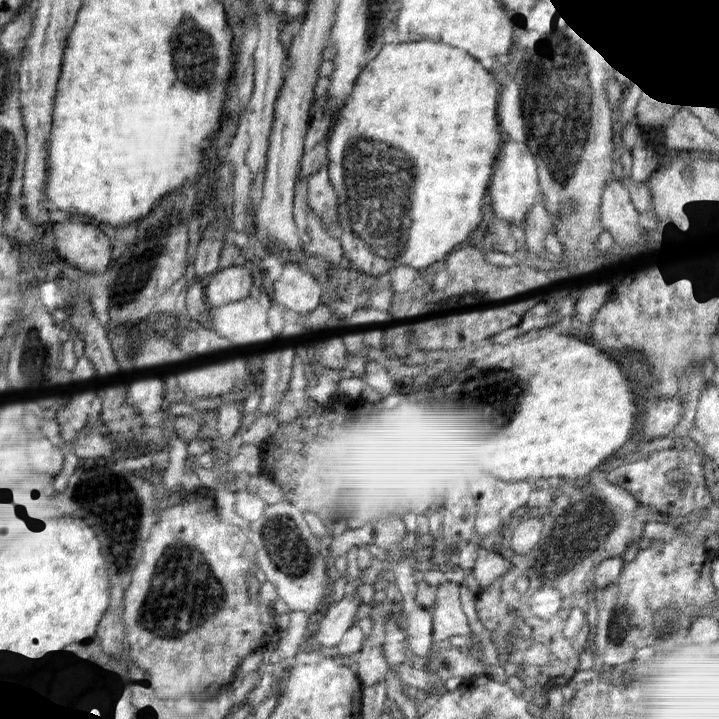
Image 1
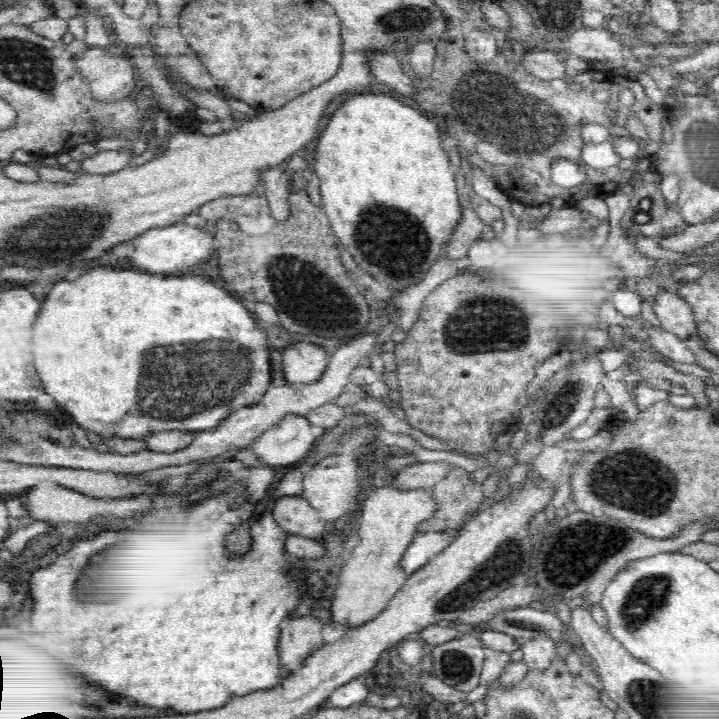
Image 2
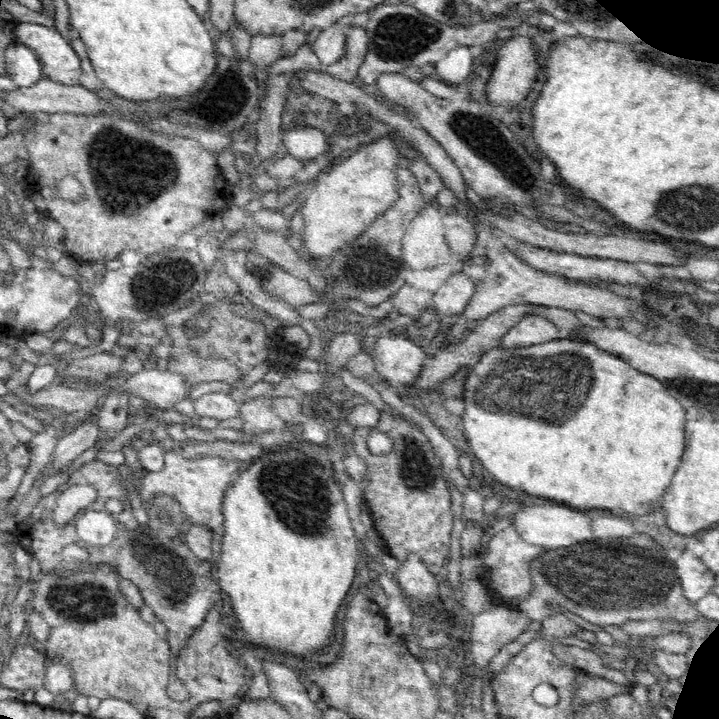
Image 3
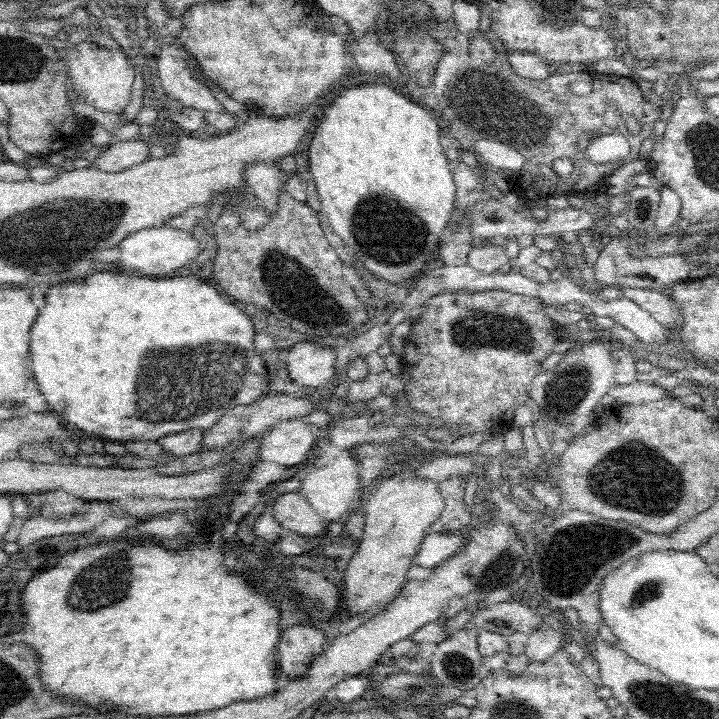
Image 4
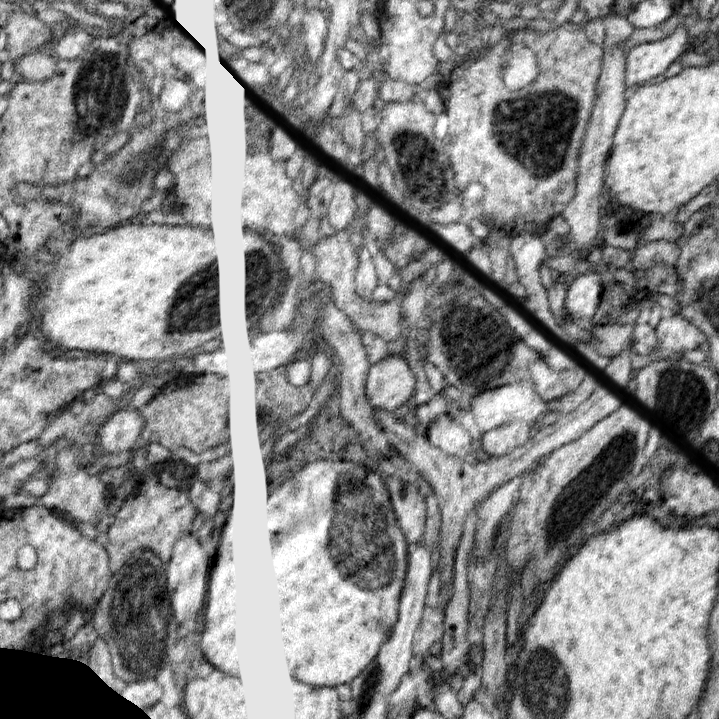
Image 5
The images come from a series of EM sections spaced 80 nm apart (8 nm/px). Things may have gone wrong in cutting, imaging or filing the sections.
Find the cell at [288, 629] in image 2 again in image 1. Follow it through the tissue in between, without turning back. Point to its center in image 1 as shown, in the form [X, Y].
[86, 248]

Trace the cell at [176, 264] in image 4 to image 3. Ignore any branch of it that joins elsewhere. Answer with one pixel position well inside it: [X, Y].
[550, 526]

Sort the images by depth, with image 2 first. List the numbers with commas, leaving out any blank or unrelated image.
2, 4, 1, 3, 5

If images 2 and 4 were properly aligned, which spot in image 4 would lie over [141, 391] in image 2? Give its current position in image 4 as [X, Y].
[141, 391]

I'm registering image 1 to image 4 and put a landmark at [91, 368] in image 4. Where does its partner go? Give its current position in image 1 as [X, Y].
[414, 104]

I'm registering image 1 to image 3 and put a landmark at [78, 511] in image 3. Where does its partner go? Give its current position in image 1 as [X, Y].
[529, 622]

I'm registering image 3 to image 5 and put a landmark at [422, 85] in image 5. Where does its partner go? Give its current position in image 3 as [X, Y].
[78, 285]

